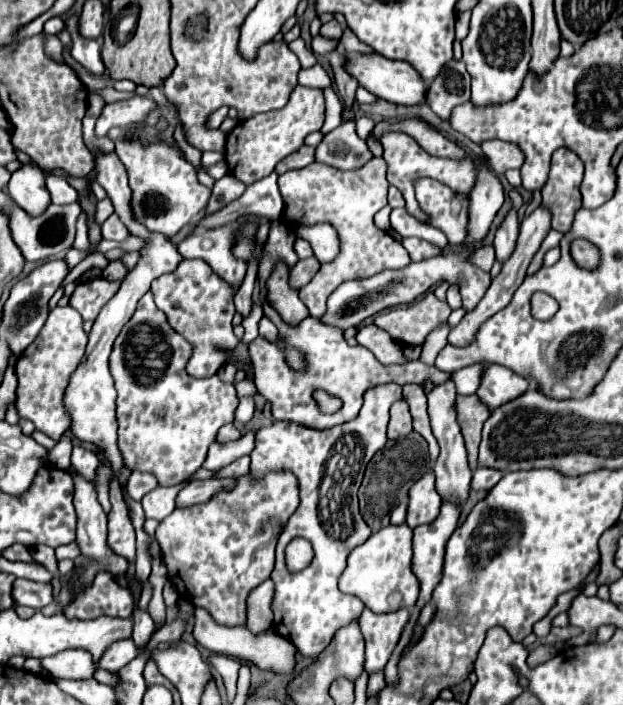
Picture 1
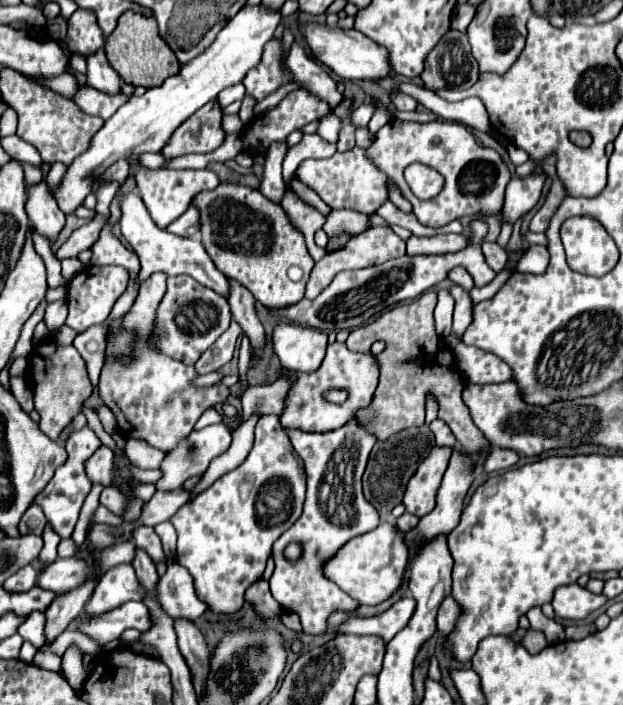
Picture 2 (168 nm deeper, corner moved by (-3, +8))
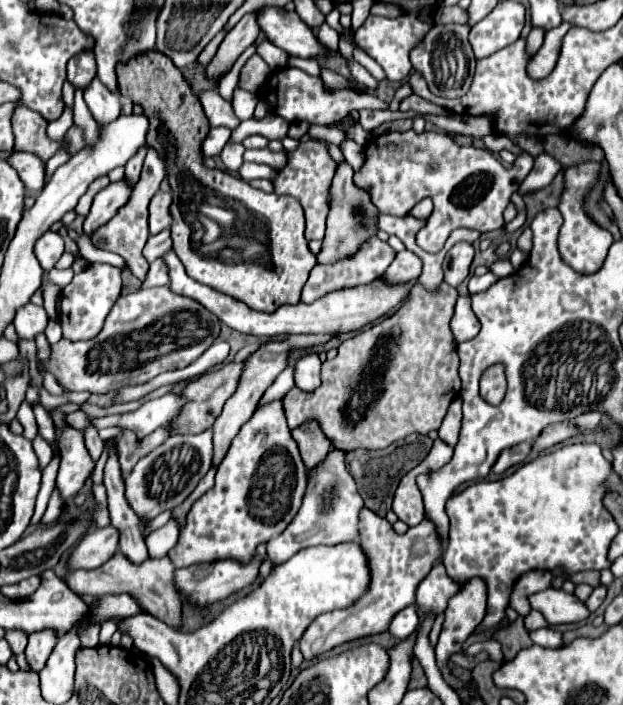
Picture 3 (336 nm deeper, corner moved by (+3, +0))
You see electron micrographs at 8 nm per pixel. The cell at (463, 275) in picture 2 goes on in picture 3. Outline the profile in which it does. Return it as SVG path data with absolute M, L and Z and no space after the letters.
M456 244L444 258L444 282L450 286L458 286L470 270L470 262L474 258L474 247L472 244Z

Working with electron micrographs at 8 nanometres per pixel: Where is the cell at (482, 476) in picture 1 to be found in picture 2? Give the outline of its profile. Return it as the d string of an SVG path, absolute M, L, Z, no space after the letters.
M492 448L492 452L488 454L486 462L484 462L484 470L486 472L498 472L498 470L506 470L510 466L514 466L520 460L520 454L516 450L508 450L508 448Z

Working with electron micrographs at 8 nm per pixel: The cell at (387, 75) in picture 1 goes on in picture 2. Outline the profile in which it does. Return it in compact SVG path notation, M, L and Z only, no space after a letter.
M300 22L300 34L310 46L314 58L326 64L336 76L360 78L360 80L388 78L388 72L390 72L388 52L382 46L376 46L376 42L364 38L364 34L360 34L358 30L342 30L342 28L328 28L326 24L312 24L312 22L302 24Z

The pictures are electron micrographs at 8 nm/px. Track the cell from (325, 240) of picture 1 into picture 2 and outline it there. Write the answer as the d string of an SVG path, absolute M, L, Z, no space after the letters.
M332 210L330 216L326 216L326 224L324 230L328 236L336 234L336 230L352 230L352 232L360 232L362 228L366 228L366 224L370 224L370 218L366 214L354 212L354 210Z

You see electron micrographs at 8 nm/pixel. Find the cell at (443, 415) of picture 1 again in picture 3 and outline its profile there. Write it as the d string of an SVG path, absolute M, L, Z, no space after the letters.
M368 508L360 512L360 546L364 548L370 560L370 572L372 572L370 588L350 608L320 614L306 628L306 632L300 638L300 650L306 660L312 660L314 656L320 656L332 650L334 646L340 646L354 638L386 632L390 618L394 618L394 614L400 612L402 608L414 604L416 586L432 570L436 560L444 554L444 540L428 516L424 516L424 520L418 526L398 536L386 518L376 516Z

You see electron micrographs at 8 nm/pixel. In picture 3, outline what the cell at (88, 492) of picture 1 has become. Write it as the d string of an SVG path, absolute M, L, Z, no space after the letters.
M42 630L42 632L34 632L28 636L26 658L28 658L34 672L40 672L44 668L50 652L54 650L56 638L58 638L56 630Z

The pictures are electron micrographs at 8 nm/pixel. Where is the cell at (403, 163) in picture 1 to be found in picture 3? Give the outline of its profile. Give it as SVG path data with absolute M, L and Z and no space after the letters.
M384 132L372 136L366 144L364 164L354 174L354 184L370 194L370 200L382 214L392 216L404 216L422 198L432 198L434 212L418 232L418 246L426 252L438 252L456 228L470 228L480 234L500 230L506 224L502 212L532 170L532 164L534 158L524 152L512 168L504 168L488 150L460 144L452 134Z

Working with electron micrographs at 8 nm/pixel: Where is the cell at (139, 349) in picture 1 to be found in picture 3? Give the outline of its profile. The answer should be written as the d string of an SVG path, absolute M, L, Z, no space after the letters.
M162 258L154 260L150 264L150 270L142 282L142 288L156 288L156 286L166 286L168 284L168 270Z

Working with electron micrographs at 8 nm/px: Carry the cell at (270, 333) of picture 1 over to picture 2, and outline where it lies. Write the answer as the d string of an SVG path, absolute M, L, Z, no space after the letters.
M278 324L274 328L274 350L286 370L316 372L326 354L328 336L314 328Z

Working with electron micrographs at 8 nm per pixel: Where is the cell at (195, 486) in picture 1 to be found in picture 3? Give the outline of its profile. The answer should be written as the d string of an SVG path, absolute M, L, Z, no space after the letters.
M114 526L90 530L70 556L70 570L98 568L118 552L118 530Z

